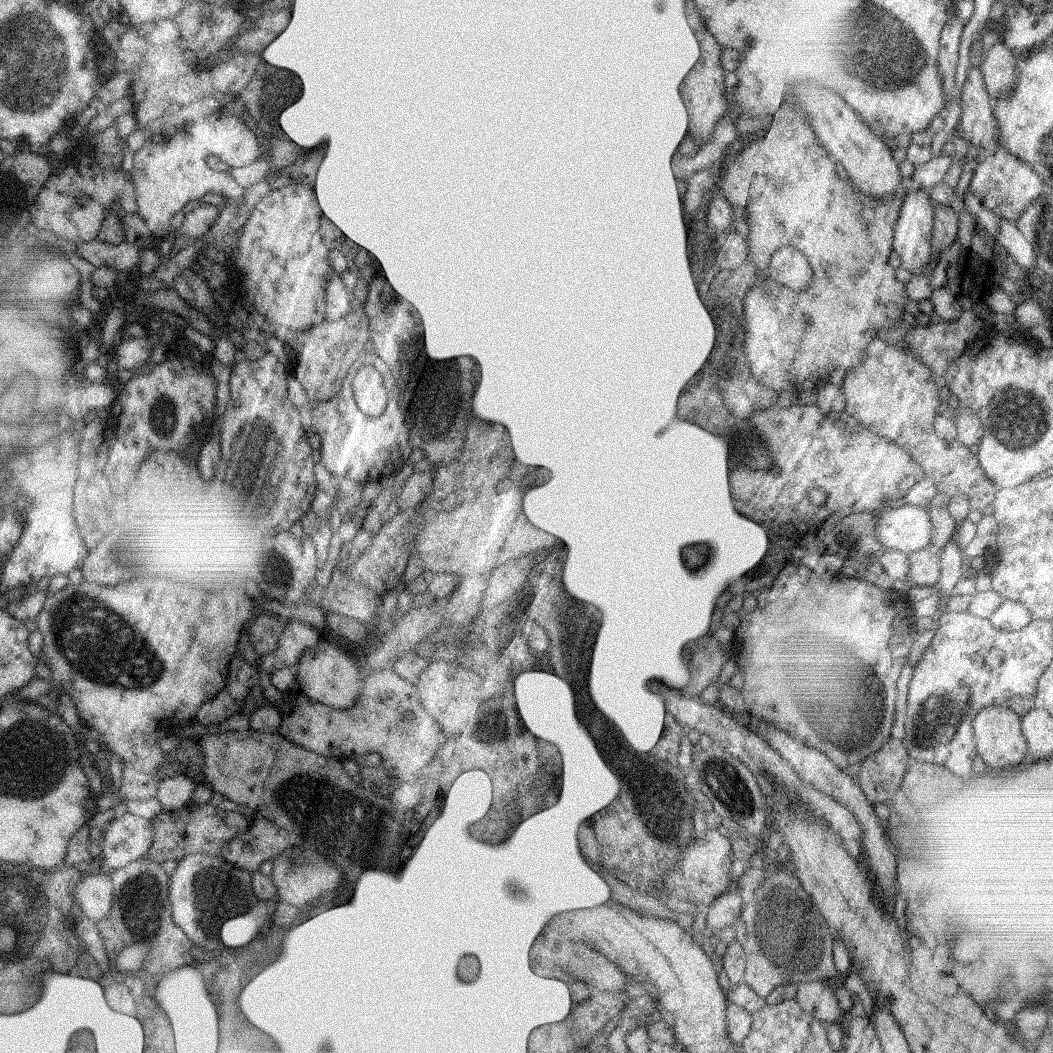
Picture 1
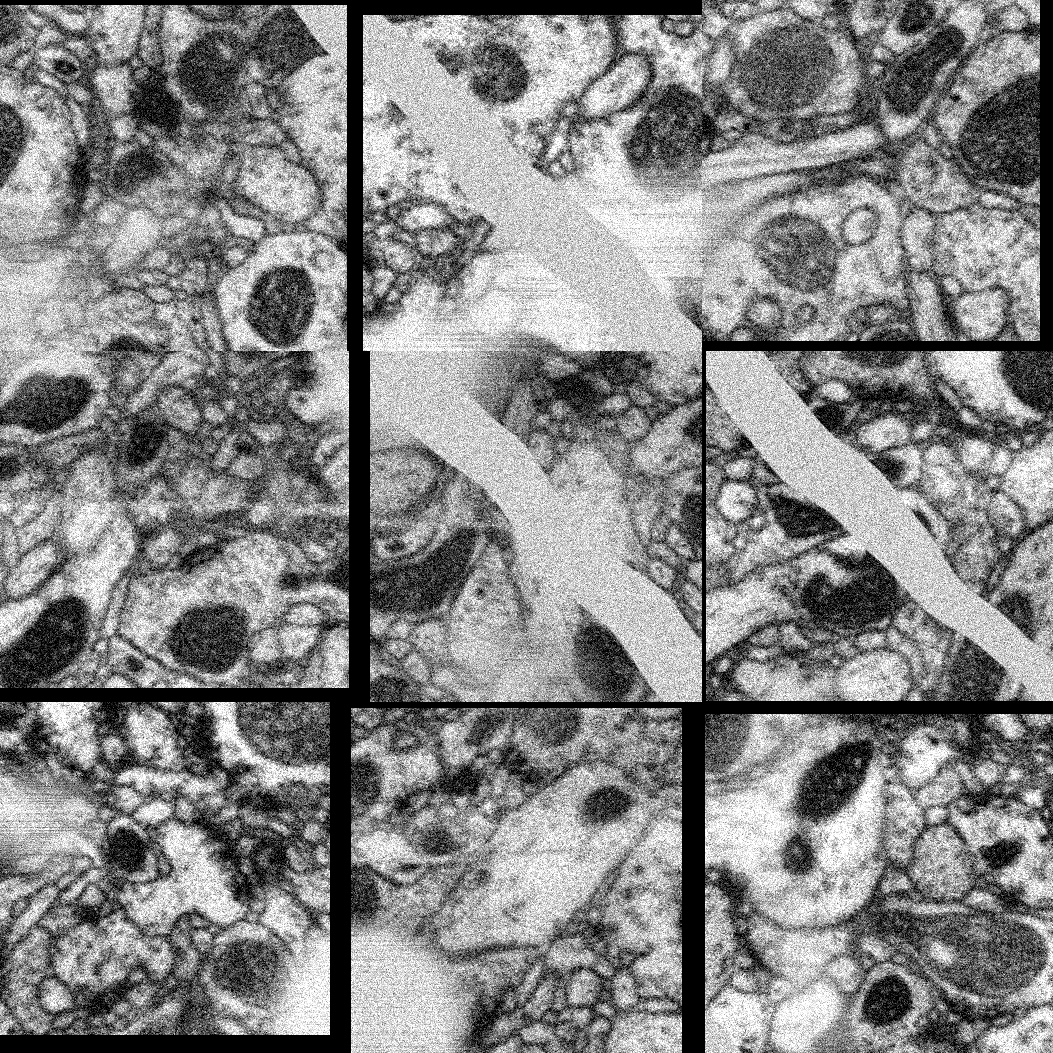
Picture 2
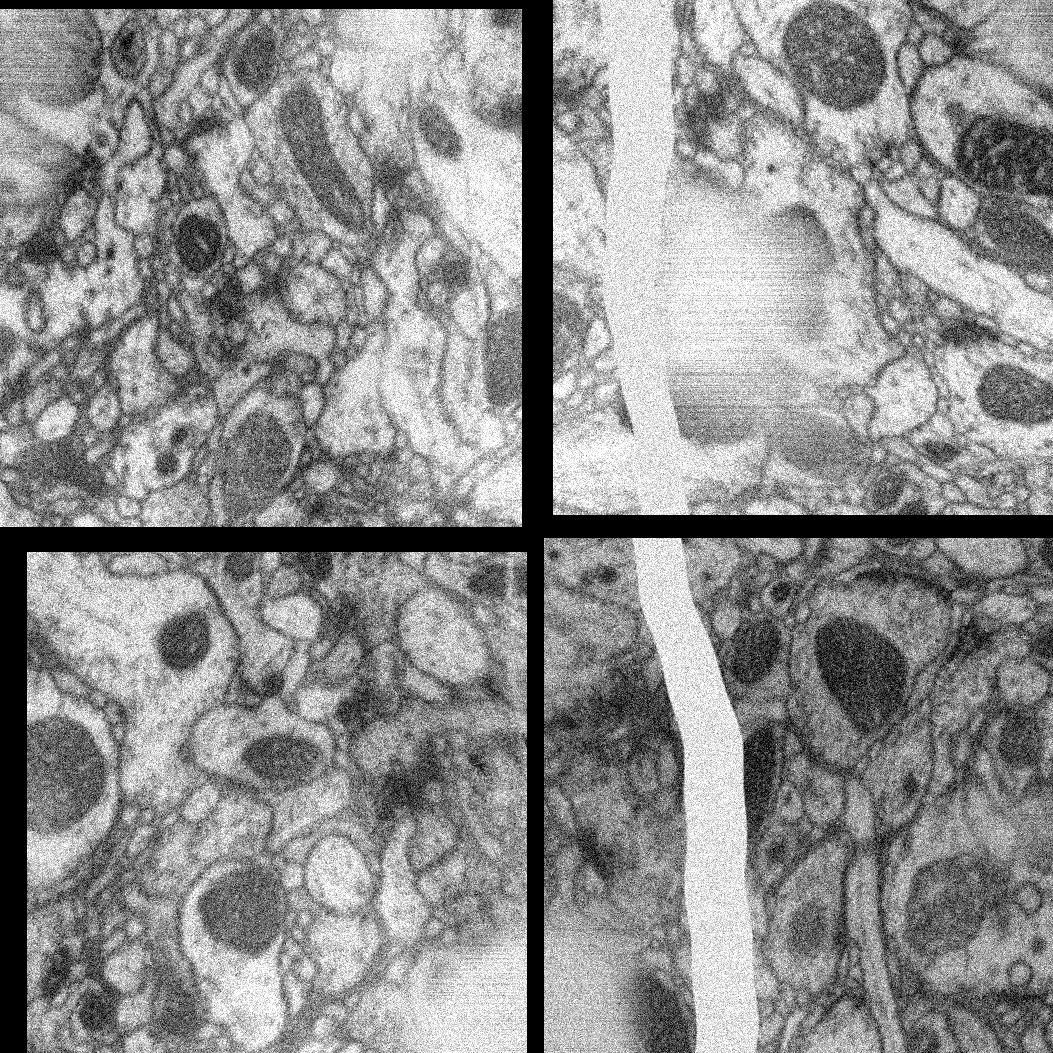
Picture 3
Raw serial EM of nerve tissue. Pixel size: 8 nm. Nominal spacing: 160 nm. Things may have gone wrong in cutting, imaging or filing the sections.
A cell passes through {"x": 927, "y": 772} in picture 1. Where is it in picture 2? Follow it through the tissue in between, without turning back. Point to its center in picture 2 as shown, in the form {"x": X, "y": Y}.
{"x": 916, "y": 233}

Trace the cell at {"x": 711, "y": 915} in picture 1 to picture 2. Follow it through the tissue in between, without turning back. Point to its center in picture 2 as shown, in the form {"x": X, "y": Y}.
{"x": 810, "y": 1}

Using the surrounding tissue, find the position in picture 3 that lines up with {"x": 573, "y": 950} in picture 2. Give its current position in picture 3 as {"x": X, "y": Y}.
{"x": 582, "y": 120}

